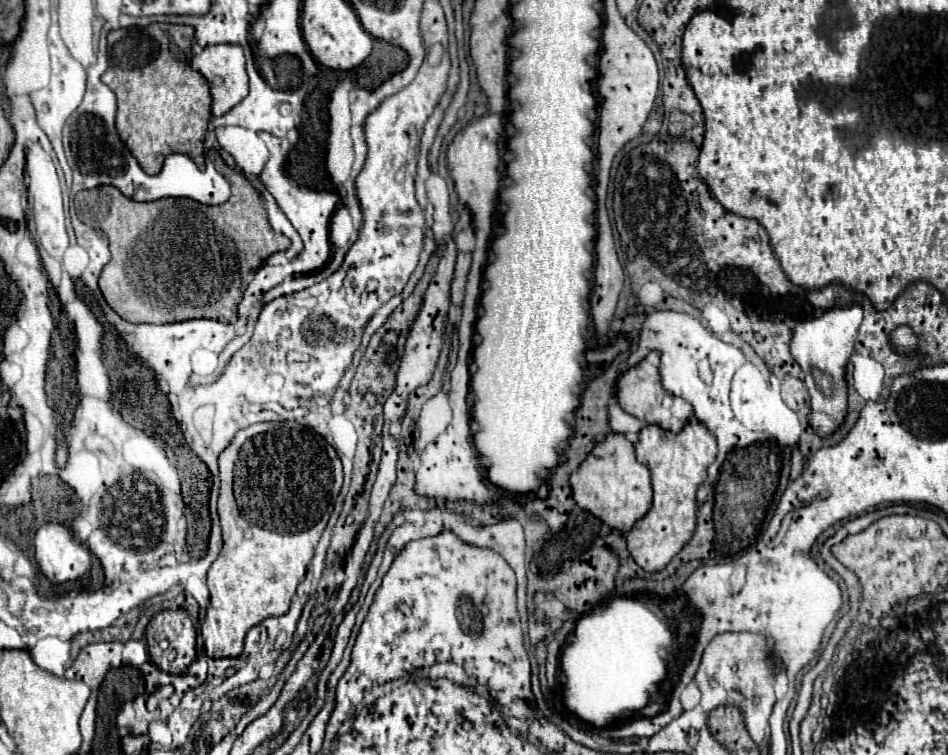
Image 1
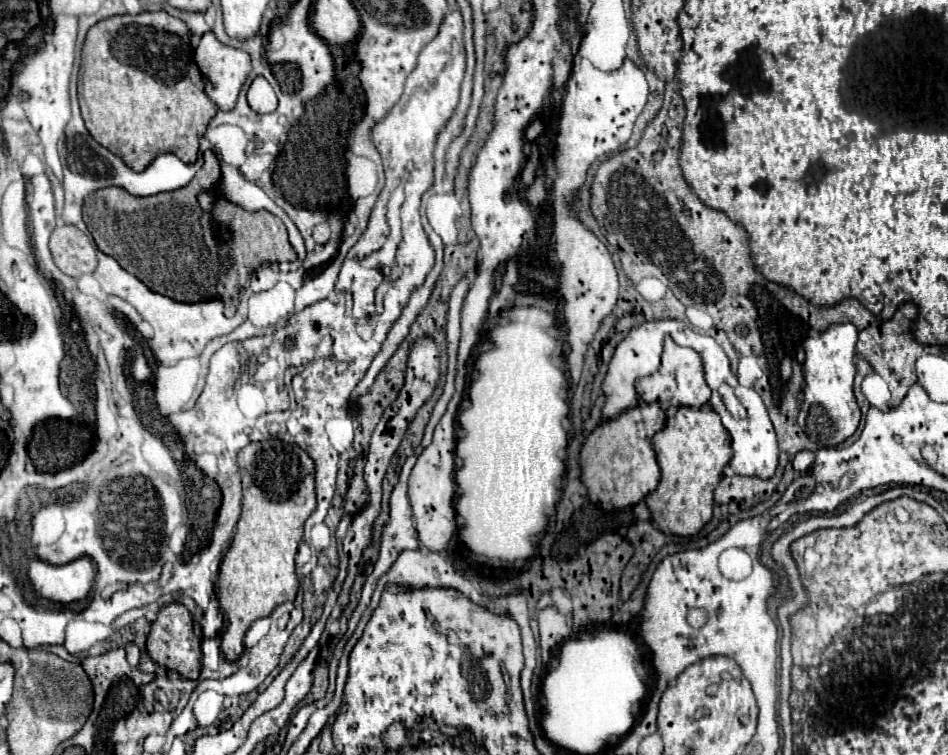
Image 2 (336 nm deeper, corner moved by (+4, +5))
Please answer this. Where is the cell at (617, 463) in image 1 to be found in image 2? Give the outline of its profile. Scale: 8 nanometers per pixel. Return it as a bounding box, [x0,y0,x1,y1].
[580,401,666,511]

